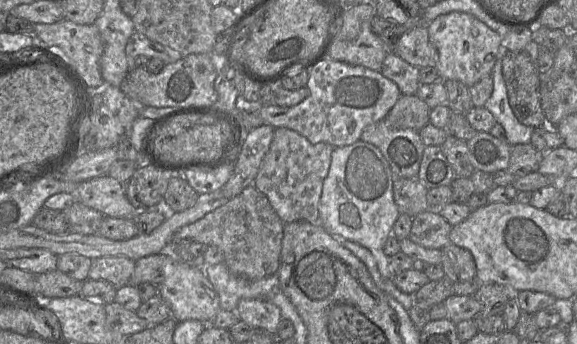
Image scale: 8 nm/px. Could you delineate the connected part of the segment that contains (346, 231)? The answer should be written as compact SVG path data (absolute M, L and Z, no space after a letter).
M358 140L351 145L334 147L329 172L324 180L319 202L320 224L333 236L356 242L370 251L383 249L392 235L400 210L393 196L394 174L381 151L371 143Z

